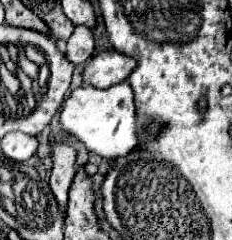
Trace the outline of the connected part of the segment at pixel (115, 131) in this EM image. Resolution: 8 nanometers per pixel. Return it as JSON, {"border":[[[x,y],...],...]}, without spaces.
{"border":[[[121,82],[107,90],[99,90],[93,86],[75,88],[61,104],[59,130],[65,136],[73,136],[75,140],[79,140],[89,152],[99,154],[107,160],[127,156],[127,152],[131,152],[139,144],[131,86],[127,82]]]}

